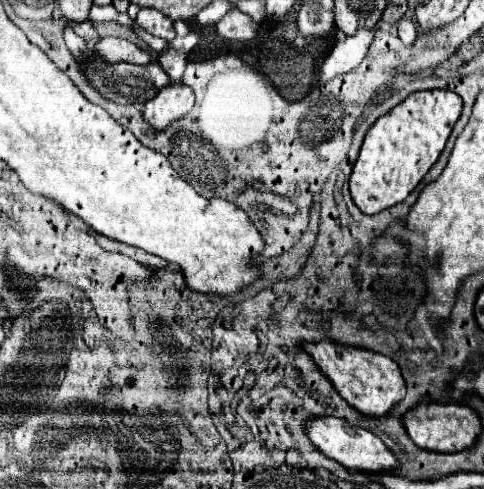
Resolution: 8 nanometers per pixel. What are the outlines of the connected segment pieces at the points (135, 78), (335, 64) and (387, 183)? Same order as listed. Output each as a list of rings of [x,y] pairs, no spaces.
[[[96,58],[94,62],[84,62],[82,74],[88,78],[88,82],[104,98],[108,98],[108,100],[112,100],[116,104],[144,104],[144,102],[152,100],[162,88],[166,88],[166,86],[172,84],[170,78],[168,78],[168,74],[156,62],[152,62],[148,66],[134,66],[134,64],[126,64],[126,62],[108,66],[108,64],[104,64],[102,60]]]
[[[360,28],[354,36],[348,36],[346,40],[338,42],[320,68],[320,82],[330,82],[336,76],[344,76],[346,72],[354,70],[364,60],[372,38],[374,30]]]
[[[422,90],[380,116],[368,130],[352,168],[350,192],[354,204],[364,214],[376,214],[402,202],[438,160],[460,114],[462,100],[458,94],[450,90]]]

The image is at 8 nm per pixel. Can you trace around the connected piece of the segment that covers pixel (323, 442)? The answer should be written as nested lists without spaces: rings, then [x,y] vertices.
[[[318,418],[308,422],[306,426],[306,434],[312,440],[312,444],[328,458],[340,462],[342,466],[350,468],[350,470],[360,470],[360,472],[394,472],[396,464],[400,464],[394,456],[394,452],[388,452],[388,446],[372,432],[352,426],[344,420],[338,418]]]

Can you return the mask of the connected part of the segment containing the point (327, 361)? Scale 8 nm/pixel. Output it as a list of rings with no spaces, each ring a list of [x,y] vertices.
[[[322,340],[318,344],[308,344],[306,350],[316,360],[322,374],[330,378],[340,396],[348,404],[352,404],[352,408],[364,412],[364,416],[386,416],[388,412],[392,412],[398,400],[406,396],[406,384],[400,374],[400,368],[388,356],[370,350],[340,346],[328,340]]]

